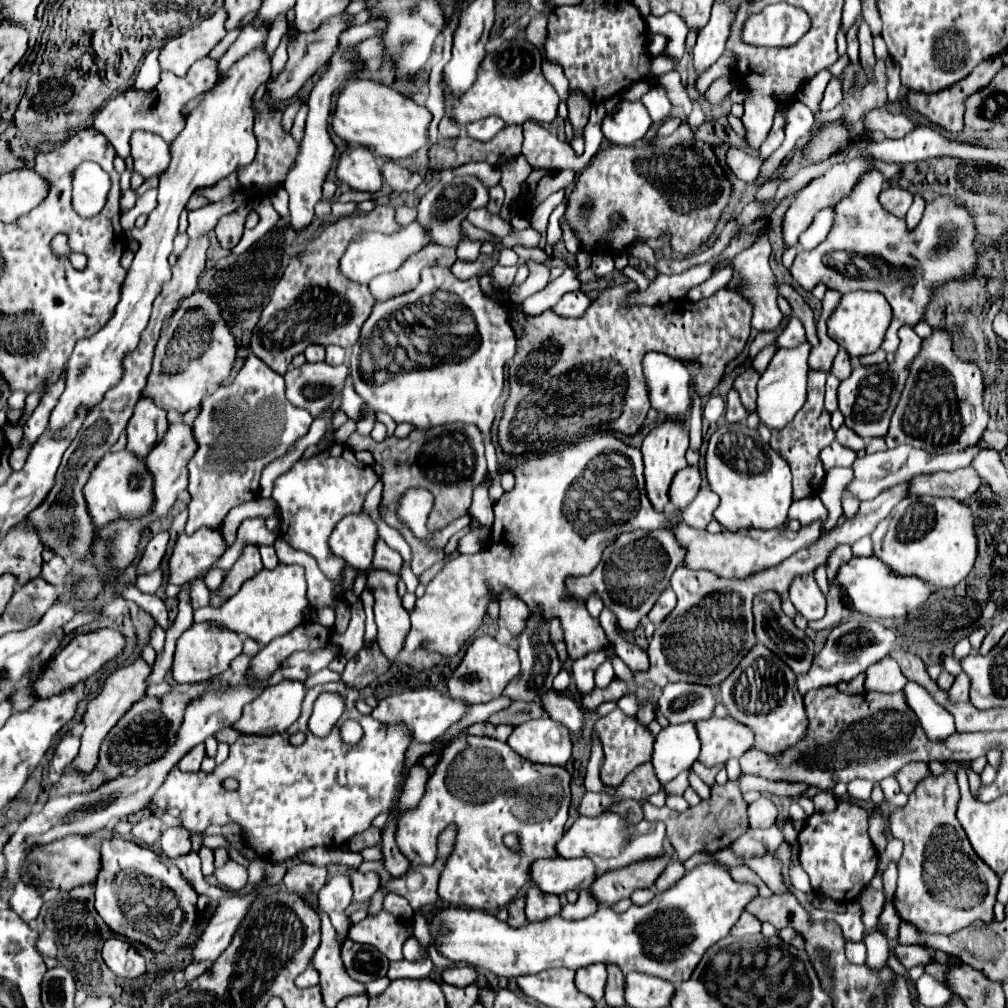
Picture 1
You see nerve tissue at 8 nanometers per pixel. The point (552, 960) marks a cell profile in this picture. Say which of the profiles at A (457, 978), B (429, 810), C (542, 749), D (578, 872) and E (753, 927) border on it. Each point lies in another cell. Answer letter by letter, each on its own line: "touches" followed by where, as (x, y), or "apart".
A: touches (467, 966)
B: touches (469, 908)
C: apart
D: apart
E: touches (735, 923)

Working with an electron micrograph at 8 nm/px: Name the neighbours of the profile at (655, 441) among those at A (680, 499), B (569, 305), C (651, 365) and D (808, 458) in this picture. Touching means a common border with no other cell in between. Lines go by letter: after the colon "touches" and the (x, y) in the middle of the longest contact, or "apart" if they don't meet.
A: touches (670, 484)
B: apart
C: touches (673, 417)
D: apart

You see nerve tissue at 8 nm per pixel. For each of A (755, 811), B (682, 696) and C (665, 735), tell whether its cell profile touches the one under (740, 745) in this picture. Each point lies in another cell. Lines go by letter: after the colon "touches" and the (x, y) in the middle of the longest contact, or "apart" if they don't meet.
A: apart
B: touches (704, 719)
C: touches (699, 740)

